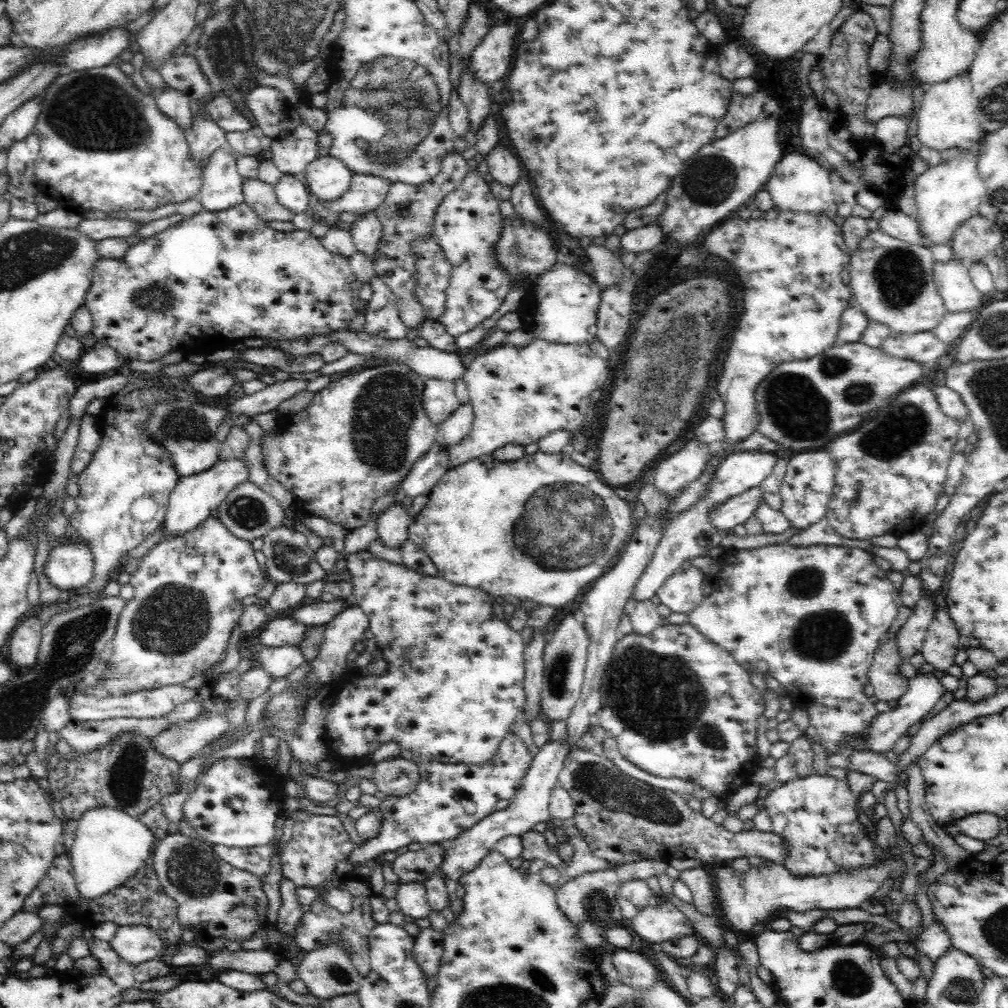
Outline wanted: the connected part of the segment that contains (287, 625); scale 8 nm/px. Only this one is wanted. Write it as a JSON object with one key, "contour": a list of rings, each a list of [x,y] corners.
{"contour":[[[274,615],[256,633],[259,647],[284,646],[293,644],[299,646],[306,634],[306,625],[300,625],[286,615]]]}

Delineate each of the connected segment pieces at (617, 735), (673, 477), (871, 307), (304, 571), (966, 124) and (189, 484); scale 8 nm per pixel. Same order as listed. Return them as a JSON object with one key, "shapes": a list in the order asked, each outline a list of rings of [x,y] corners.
{"shapes":[[[[664,622],[646,636],[640,636],[638,632],[619,635],[619,639],[612,648],[612,656],[602,684],[600,686],[601,709],[596,716],[596,721],[615,738],[619,751],[624,759],[644,772],[662,778],[682,778],[696,783],[696,788],[702,788],[711,792],[711,795],[719,797],[722,801],[734,794],[738,788],[748,783],[751,774],[760,766],[760,757],[756,748],[756,720],[764,712],[764,700],[760,690],[750,683],[750,676],[745,668],[719,644],[708,640],[707,636],[700,634],[692,624],[669,624]]],[[[697,438],[690,439],[681,450],[663,459],[654,470],[654,486],[672,498],[685,485],[696,480],[709,458],[709,445]]],[[[876,229],[851,254],[848,285],[867,319],[886,324],[892,333],[933,331],[948,312],[933,279],[934,262],[929,246],[910,245]]],[[[280,525],[262,536],[262,554],[264,554],[267,574],[272,582],[282,583],[296,581],[307,585],[315,580],[322,580],[327,574],[314,558],[314,551],[307,543],[307,537],[294,528]]],[[[962,72],[950,80],[926,86],[922,98],[915,114],[916,121],[913,121],[912,133],[916,145],[942,152],[946,148],[968,148],[984,139],[986,131],[980,126],[975,113],[979,103],[974,98],[969,73]]],[[[219,459],[212,468],[193,476],[182,477],[176,482],[169,496],[169,505],[165,514],[165,534],[176,532],[188,532],[190,528],[196,528],[206,518],[214,515],[222,500],[242,483],[249,481],[249,469],[242,459]]]]}

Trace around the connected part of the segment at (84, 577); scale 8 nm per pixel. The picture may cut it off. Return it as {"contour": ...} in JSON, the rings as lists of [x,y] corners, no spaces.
{"contour":[[[84,542],[57,545],[49,550],[45,572],[50,582],[60,590],[76,590],[94,576],[93,554]]]}

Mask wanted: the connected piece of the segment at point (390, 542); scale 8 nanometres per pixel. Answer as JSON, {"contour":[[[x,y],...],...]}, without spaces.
{"contour":[[[398,501],[378,514],[378,518],[376,518],[377,533],[386,546],[400,546],[402,542],[407,541],[406,528],[410,523],[409,507],[410,505],[404,505]]]}

